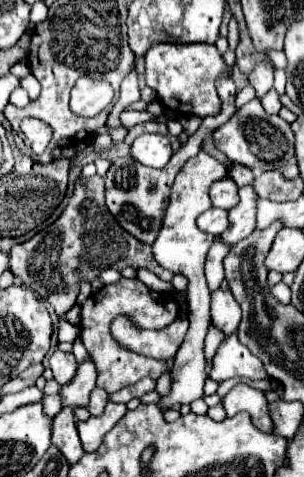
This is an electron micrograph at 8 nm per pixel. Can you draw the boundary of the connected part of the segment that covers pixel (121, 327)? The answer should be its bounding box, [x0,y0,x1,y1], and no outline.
[111,315,189,359]

